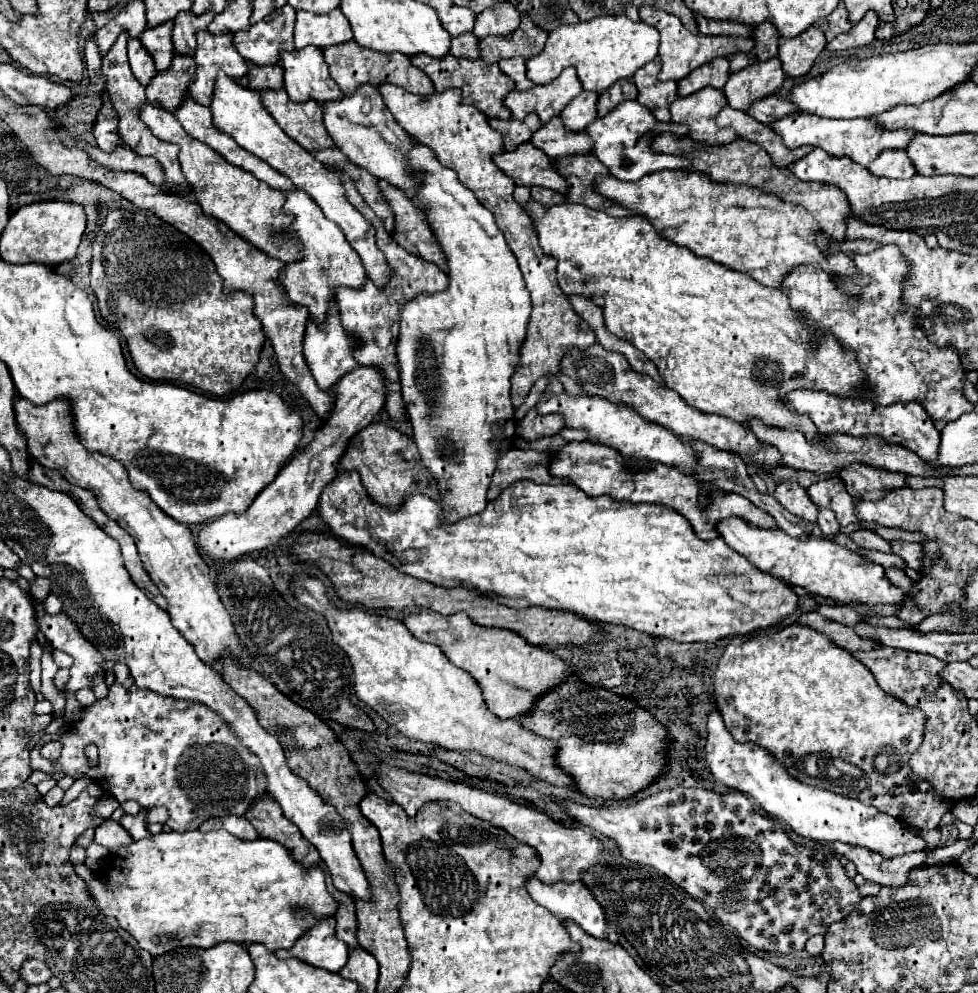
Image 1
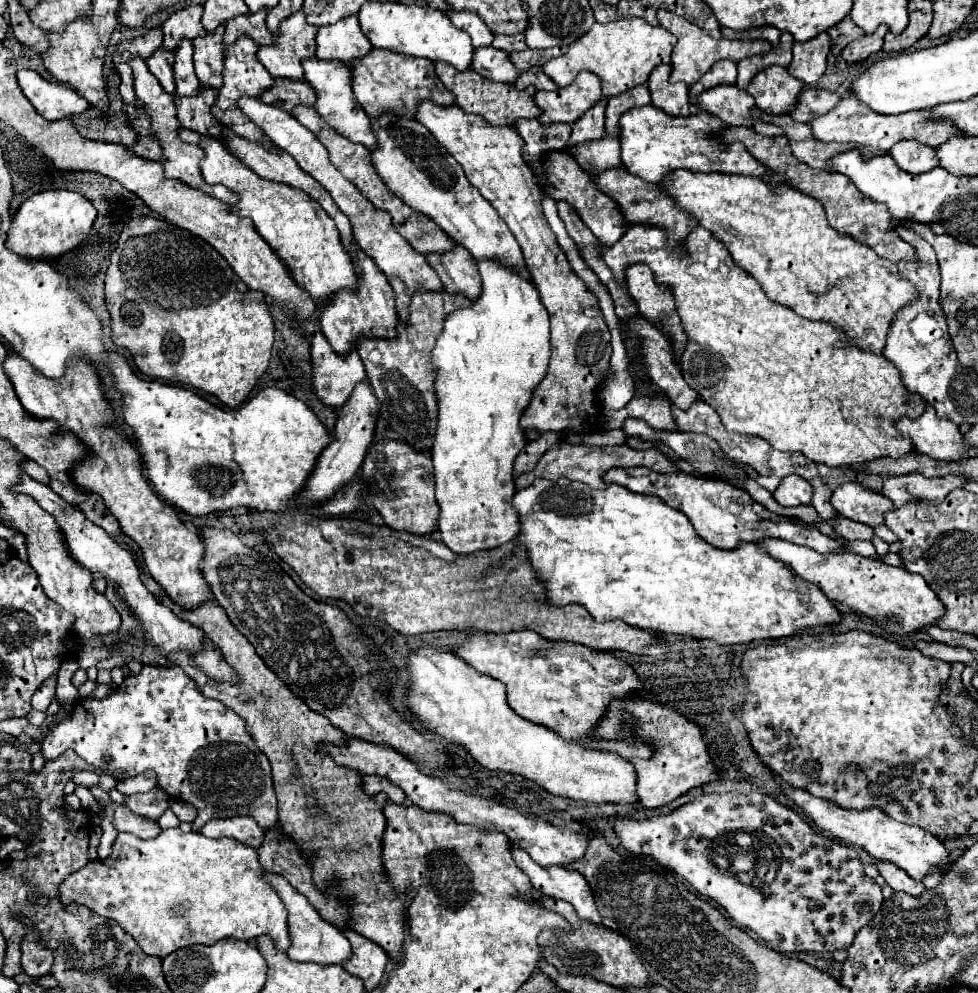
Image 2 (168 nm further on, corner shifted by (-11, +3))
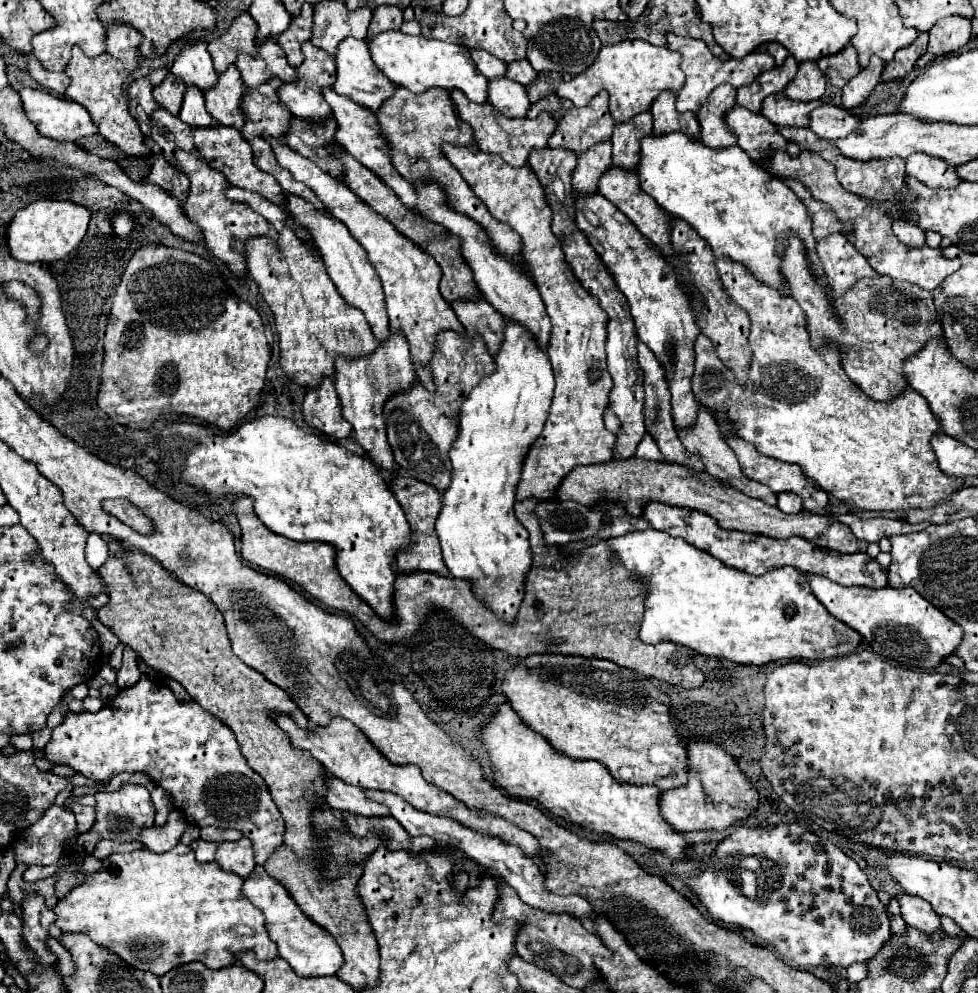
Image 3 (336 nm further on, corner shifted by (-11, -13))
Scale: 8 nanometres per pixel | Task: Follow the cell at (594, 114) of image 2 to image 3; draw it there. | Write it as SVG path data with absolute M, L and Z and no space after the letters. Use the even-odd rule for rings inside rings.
M603 140L601 144L593 144L589 152L581 152L577 156L577 168L573 170L573 188L577 192L597 192L599 176L611 166L611 142Z

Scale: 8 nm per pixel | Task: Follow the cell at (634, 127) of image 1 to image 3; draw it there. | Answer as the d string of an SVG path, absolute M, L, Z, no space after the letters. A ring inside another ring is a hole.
M671 132L665 136L649 134L641 138L641 154L635 170L639 176L641 190L647 192L663 210L667 210L669 214L681 220L687 220L697 232L701 232L701 238L709 240L709 246L713 248L715 256L729 256L731 260L741 262L753 272L757 280L779 290L779 294L787 296L781 290L783 280L779 274L781 240L787 232L797 232L803 238L815 276L823 276L821 264L815 254L815 238L811 232L809 210L783 180L779 180L777 176L769 174L759 164L755 164L739 146L709 148L699 138L685 136L683 132Z

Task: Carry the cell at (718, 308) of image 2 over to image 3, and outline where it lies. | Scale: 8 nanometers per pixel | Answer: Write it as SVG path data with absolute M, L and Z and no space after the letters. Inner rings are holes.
M727 256L715 258L715 266L725 294L751 318L749 346L753 356L747 384L741 386L737 384L731 368L725 366L717 356L713 342L705 334L697 336L691 388L705 410L727 414L727 420L735 426L735 434L741 440L751 442L757 452L801 466L801 470L825 492L861 510L929 508L931 504L949 498L961 486L961 478L949 478L937 466L929 438L939 432L939 422L921 394L917 394L913 388L905 388L897 398L885 402L865 396L843 372L835 346L829 346L827 352L819 352L811 346L809 334L805 330L805 314L793 298L781 296L775 288L767 288L767 284L761 284L743 264L737 264ZM765 372L771 372L771 384L763 384Z

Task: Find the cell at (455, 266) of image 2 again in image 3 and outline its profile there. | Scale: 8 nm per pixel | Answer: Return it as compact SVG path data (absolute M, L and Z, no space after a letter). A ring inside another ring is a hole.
M477 296L477 300L453 300L451 308L461 320L465 332L481 332L489 352L495 356L503 336L503 316L483 296Z

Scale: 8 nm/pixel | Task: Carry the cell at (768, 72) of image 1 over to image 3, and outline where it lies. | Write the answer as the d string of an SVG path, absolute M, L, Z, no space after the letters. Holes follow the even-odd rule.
M783 92L767 96L761 106L761 114L775 126L795 126L805 128L809 124L809 112L821 106L821 100L815 102L797 102L787 98Z

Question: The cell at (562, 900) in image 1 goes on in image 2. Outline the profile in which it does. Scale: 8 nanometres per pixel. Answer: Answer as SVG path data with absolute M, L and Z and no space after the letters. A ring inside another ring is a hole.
M513 848L511 852L513 852L515 864L529 876L537 892L541 892L543 896L565 900L577 910L577 914L583 920L601 924L601 914L597 912L591 888L579 872L567 870L561 866L543 868L537 862L533 862L531 856L521 848Z

